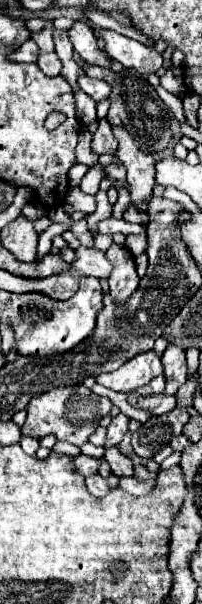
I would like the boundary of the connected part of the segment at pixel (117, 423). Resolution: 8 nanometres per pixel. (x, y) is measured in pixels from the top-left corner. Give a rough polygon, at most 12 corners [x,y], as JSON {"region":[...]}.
{"region":[[119,414],[107,426],[105,448],[119,446],[129,418]]}

